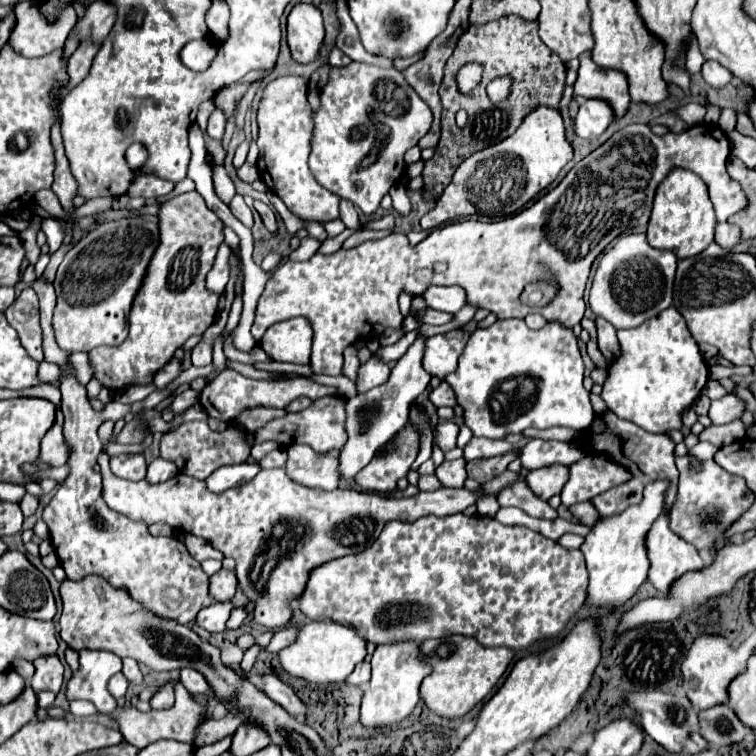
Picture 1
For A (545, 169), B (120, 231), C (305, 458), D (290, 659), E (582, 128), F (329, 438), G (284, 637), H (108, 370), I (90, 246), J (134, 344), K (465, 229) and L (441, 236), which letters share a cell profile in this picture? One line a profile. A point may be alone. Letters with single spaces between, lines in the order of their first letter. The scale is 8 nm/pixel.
A
B I
C
D
E
F
G
H J
K L

